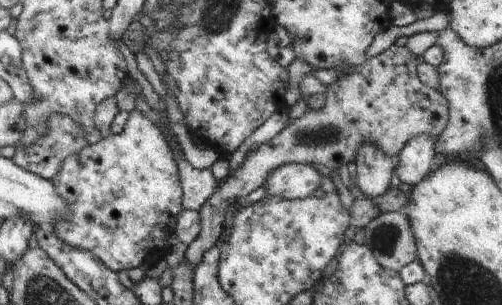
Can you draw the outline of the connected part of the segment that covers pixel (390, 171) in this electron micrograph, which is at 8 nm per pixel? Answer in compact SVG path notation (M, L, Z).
M364 143L355 160L356 184L369 196L382 196L397 183L392 158L374 143Z

